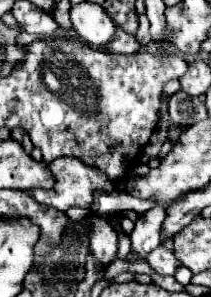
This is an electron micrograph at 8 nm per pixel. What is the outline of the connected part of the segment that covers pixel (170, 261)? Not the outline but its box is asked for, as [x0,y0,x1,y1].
[148,247,180,275]

